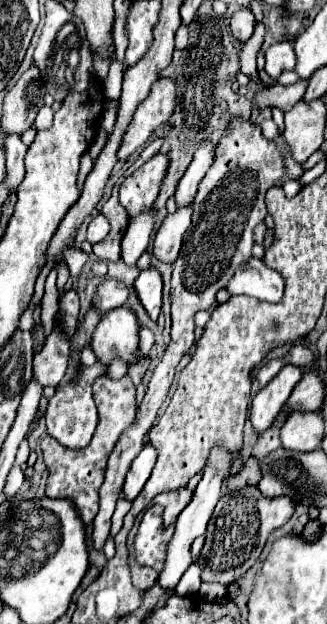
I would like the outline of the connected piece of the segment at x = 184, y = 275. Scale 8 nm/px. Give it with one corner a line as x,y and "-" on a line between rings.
230,117
230,123
226,127
226,133
220,137
216,149
214,149
214,163
200,181
198,195
194,199
194,213
192,213
192,225
188,233
184,235
184,245
180,251
180,257
174,261
174,273
172,273
172,291
170,291
170,303
172,303
172,341
164,351
162,361
154,369
148,391
138,407
134,423
120,435
114,451
108,459
106,479
100,489
100,511
94,519
94,531
92,531
92,543
94,549
102,551
108,535
110,535
110,519
116,509
116,501
122,493
122,485
126,479
126,473
144,447
144,437
148,429
152,427
160,405
164,403
168,389
172,385
176,367
180,359
190,351
194,343
194,315
198,311
206,311
212,305
216,305
216,293
228,285
234,271
252,257
250,249
254,245
254,227
266,217
266,191
284,175
284,163
282,155
276,149
272,141
268,141
262,135
260,125
252,125
250,121
242,117

